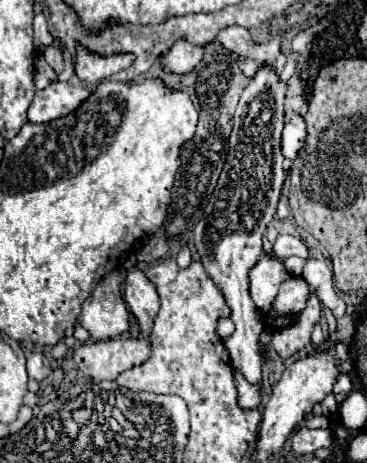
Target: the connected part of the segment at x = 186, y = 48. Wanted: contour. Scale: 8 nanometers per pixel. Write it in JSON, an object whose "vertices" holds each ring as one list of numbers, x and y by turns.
{"vertices":[[179,39,163,57,163,65,167,71,173,71,173,73,187,73,187,71,193,71,195,65,201,62,203,54,203,47,193,45,185,39]]}

